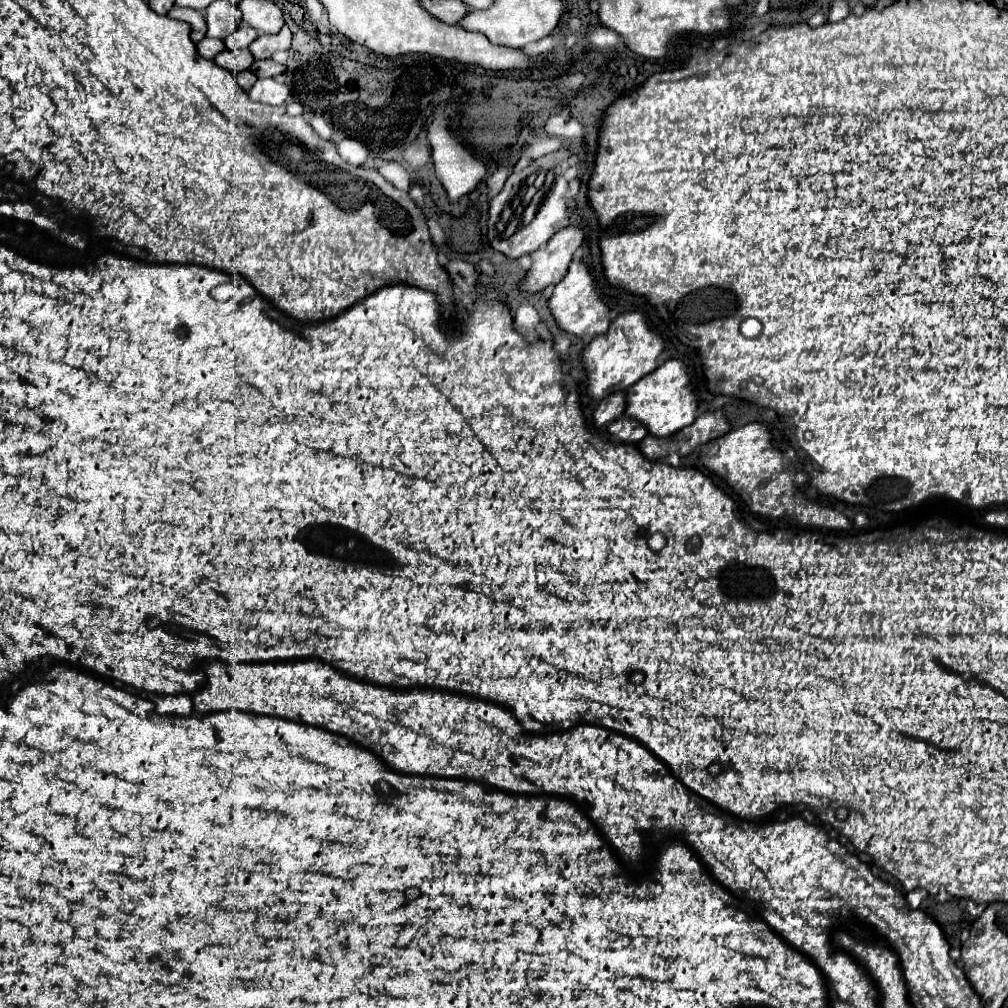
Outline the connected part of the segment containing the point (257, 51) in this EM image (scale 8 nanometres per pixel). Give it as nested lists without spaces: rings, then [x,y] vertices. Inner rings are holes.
[[[284,25],[276,35],[260,35],[248,49],[254,53],[254,59],[268,59],[278,49],[290,49],[290,41],[292,33],[288,25]]]

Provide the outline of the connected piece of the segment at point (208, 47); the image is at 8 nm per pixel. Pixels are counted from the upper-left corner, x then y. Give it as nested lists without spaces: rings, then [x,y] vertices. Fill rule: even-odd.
[[[204,37],[196,47],[198,47],[198,53],[202,57],[206,57],[206,59],[214,59],[220,51],[226,49],[226,45],[224,45],[222,39],[210,39],[210,37]]]

